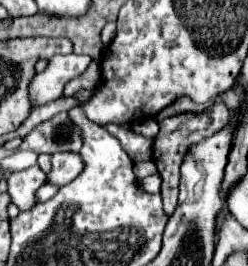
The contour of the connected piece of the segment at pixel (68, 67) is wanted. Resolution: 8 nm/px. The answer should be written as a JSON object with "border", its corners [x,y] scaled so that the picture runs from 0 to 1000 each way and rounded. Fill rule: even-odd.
{"border":[[[306,199],[218,207],[194,229],[194,252],[169,274],[145,274],[113,320],[113,365],[129,410],[242,372],[266,312],[331,282],[355,259],[363,229],[371,222],[355,207],[306,207]]]}

